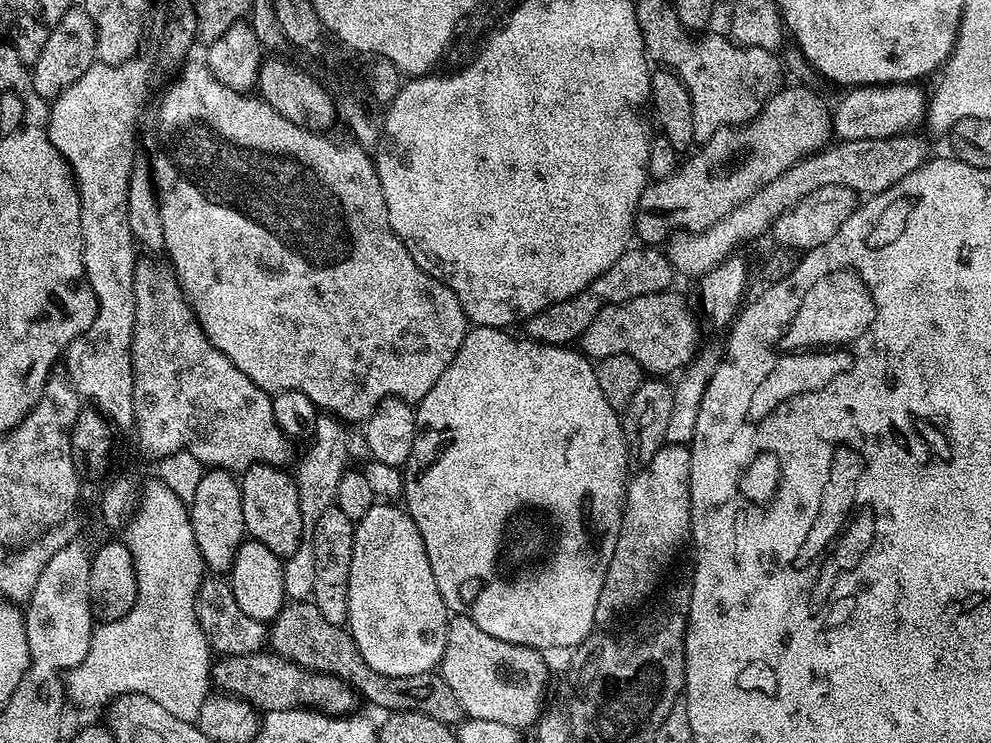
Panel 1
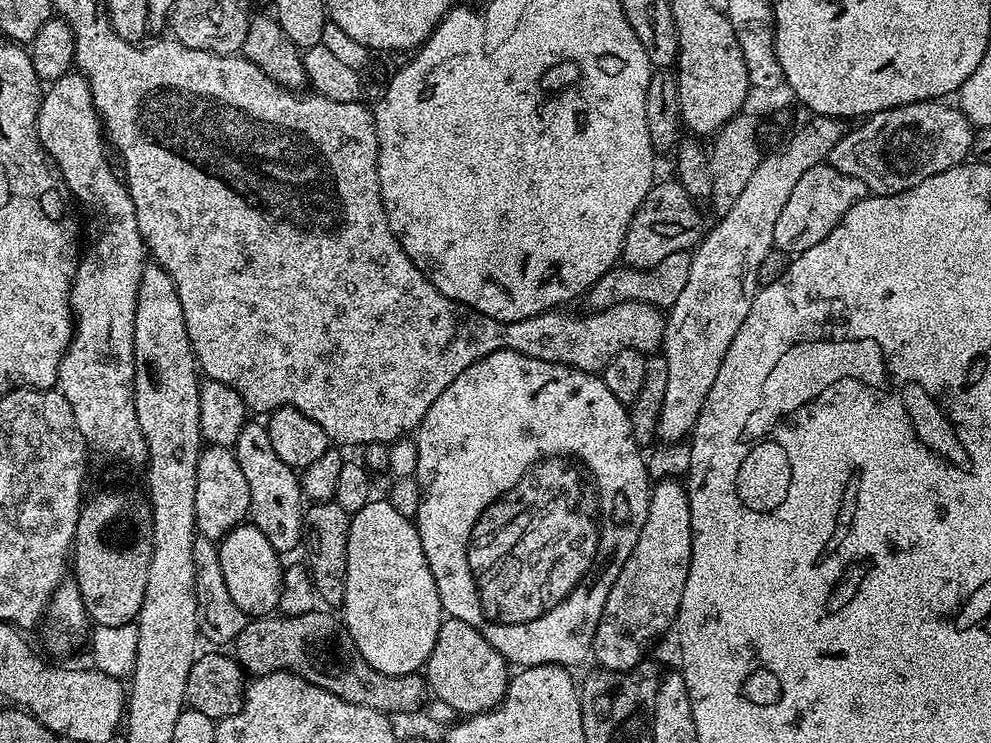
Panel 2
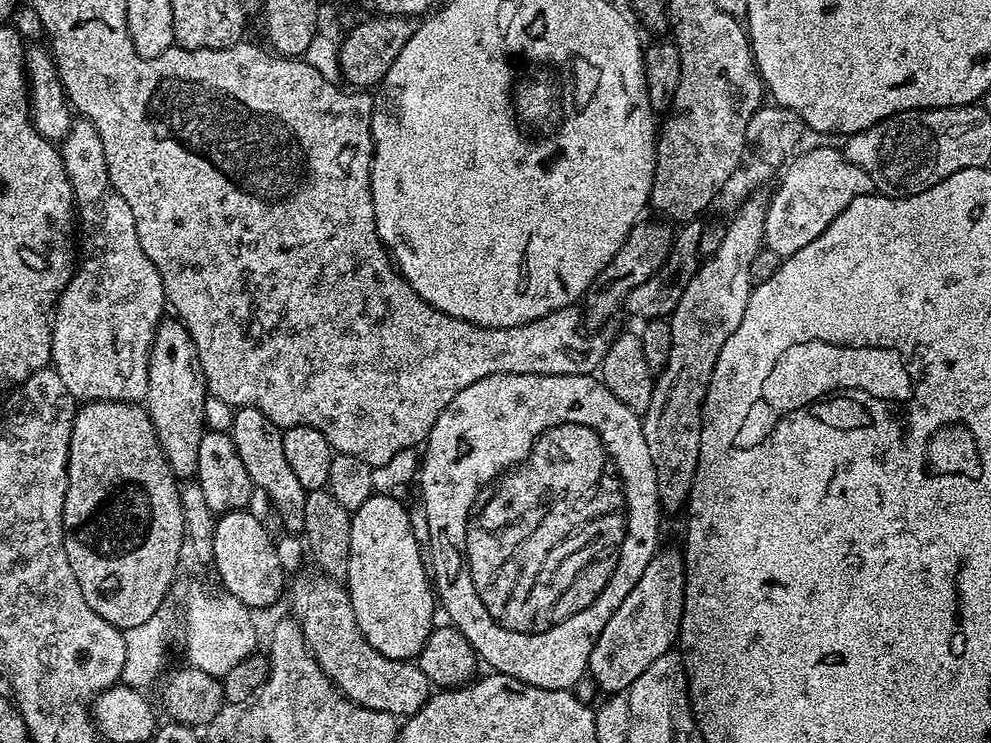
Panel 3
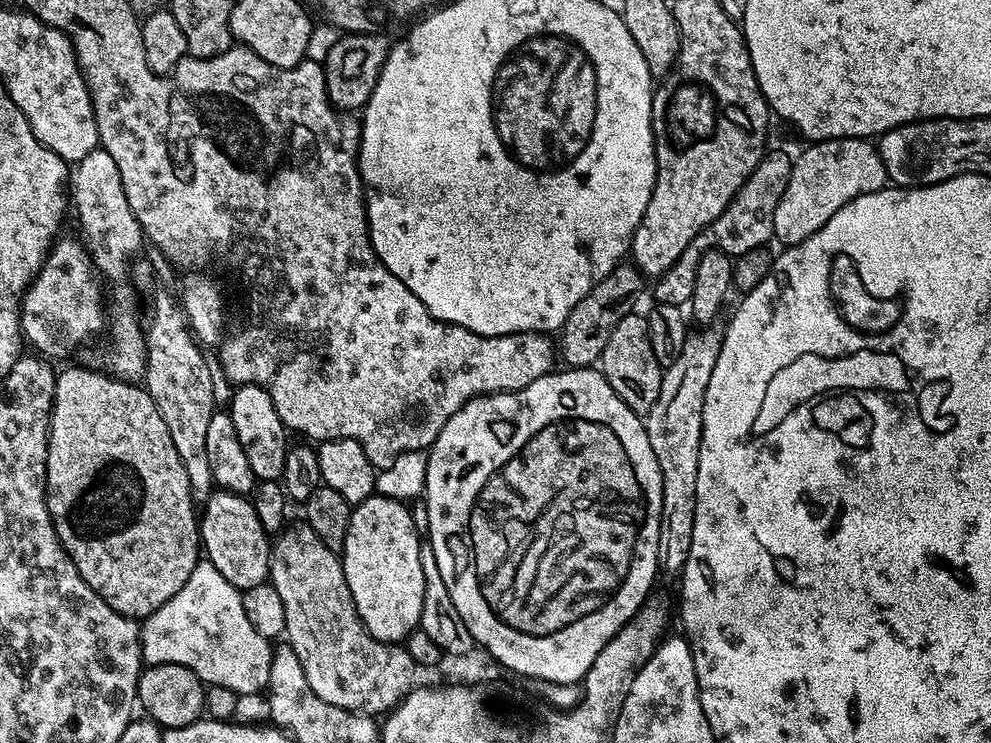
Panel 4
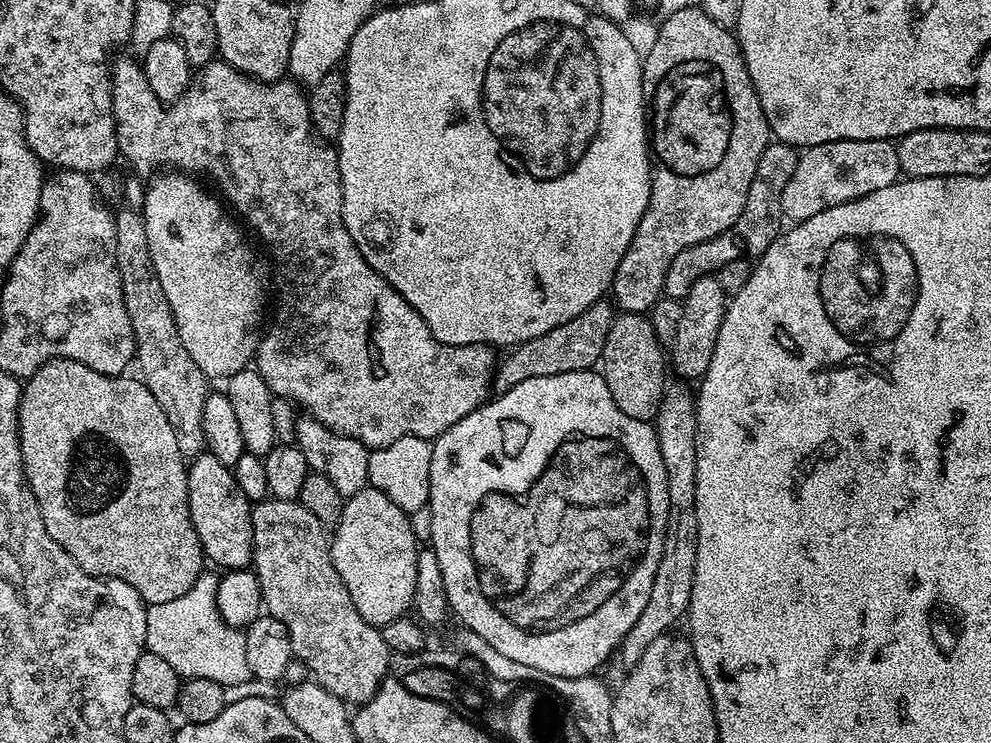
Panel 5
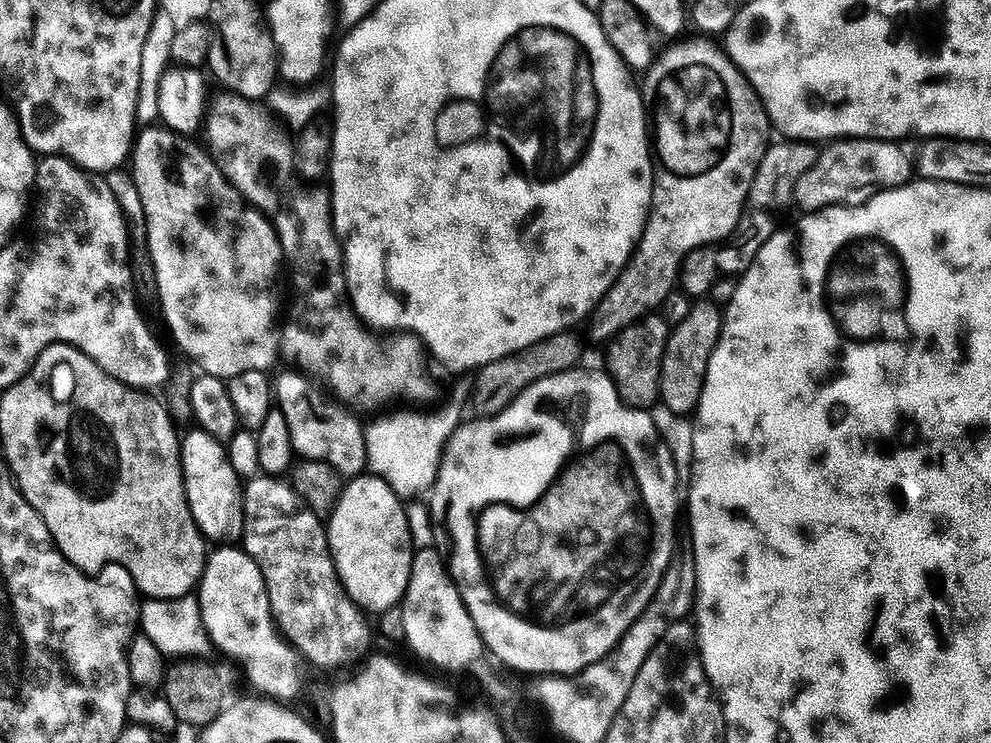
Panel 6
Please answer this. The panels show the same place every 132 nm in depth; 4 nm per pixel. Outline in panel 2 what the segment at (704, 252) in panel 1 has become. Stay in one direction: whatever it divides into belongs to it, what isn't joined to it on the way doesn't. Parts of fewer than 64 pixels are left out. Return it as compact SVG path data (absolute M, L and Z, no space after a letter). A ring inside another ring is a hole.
M923 100L906 106L898 106L890 110L882 110L874 115L861 119L857 128L849 127L843 138L830 150L827 163L834 170L842 170L842 174L850 174L850 178L858 178L868 188L869 193L878 196L889 196L910 190L918 186L918 182L926 182L934 174L942 170L950 170L954 166L965 163L972 152L974 125L968 121L959 107L948 105L940 100Z

